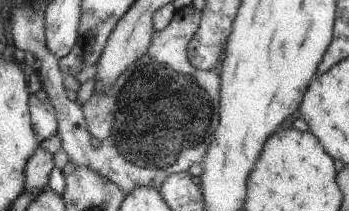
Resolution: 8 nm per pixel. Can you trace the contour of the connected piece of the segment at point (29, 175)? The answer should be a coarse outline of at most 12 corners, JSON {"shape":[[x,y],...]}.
{"shape":[[38,144],[23,171],[23,193],[46,189],[53,155]]}

